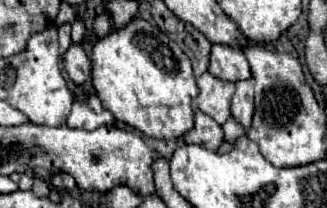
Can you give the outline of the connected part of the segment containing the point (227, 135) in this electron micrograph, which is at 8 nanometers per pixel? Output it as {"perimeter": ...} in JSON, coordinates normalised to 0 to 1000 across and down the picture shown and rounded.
{"perimeter":[[[697,567],[697,577],[691,577],[691,596],[679,606],[679,625],[685,625],[685,673],[691,673],[691,683],[703,683],[703,692],[709,692],[728,654],[740,654],[740,644],[746,644],[746,615],[740,615],[716,567]]]}

